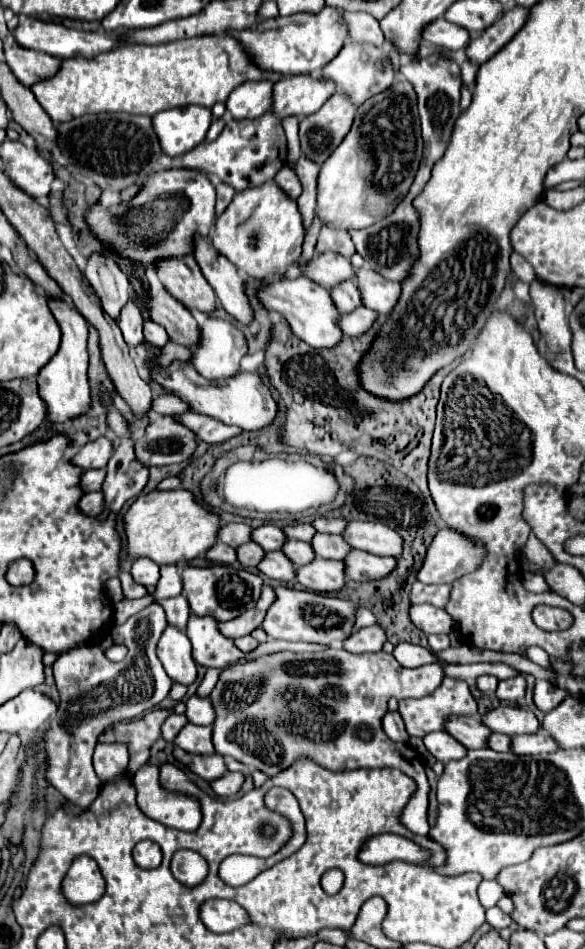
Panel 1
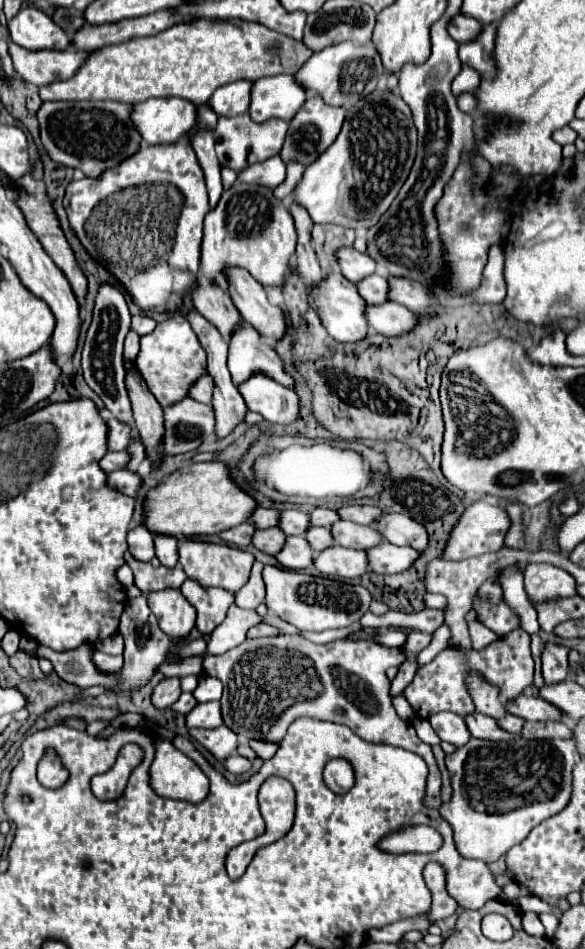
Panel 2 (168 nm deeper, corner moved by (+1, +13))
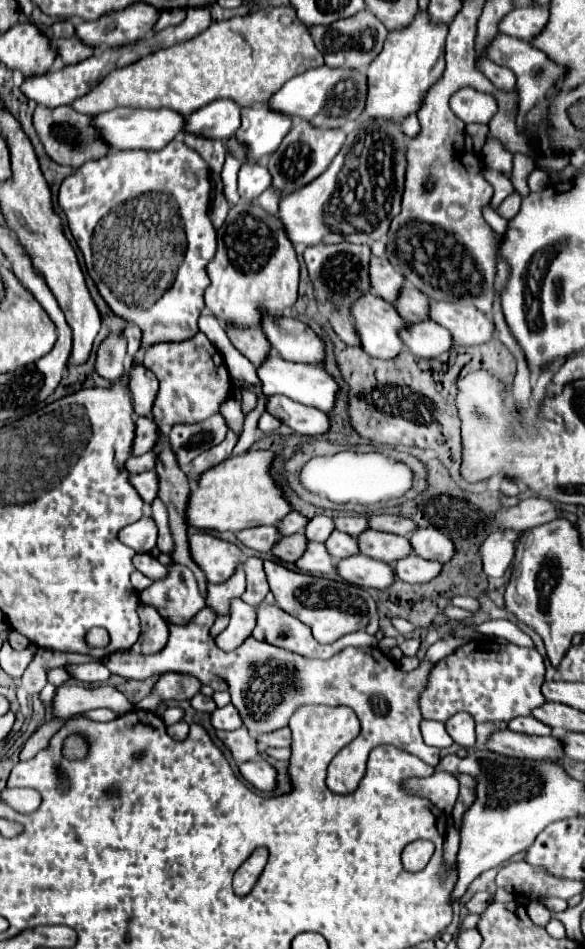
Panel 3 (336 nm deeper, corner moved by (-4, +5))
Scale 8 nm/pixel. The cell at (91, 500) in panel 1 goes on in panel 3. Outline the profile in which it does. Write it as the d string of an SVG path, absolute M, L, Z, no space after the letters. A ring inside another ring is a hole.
M145 471L145 473L139 473L139 475L131 475L131 483L147 505L157 497L159 479L157 479L155 471Z

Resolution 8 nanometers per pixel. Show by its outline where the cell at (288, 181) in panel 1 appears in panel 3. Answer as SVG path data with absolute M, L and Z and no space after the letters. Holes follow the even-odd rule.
M243 163L239 169L239 195L245 201L253 201L271 185L271 175L261 163Z

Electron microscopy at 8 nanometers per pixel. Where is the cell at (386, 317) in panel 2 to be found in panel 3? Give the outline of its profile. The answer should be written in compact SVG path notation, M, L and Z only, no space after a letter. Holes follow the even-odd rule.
M423 321L407 327L401 333L401 339L407 351L425 359L435 359L455 347L453 335L435 321Z

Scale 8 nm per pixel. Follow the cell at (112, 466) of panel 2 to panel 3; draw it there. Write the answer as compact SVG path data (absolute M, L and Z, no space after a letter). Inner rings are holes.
M149 451L147 455L131 457L131 459L125 463L125 467L127 467L131 473L143 473L143 471L155 469L155 461L157 461L157 451Z

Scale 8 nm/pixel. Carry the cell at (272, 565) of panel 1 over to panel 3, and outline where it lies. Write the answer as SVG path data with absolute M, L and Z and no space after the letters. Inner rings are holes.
M311 541L303 557L297 561L297 567L311 575L325 575L325 573L335 571L335 561L331 559L325 543Z

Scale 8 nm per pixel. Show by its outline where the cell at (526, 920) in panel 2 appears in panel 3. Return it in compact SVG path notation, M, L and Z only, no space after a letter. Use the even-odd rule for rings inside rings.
M539 901L529 903L529 905L527 905L527 913L529 913L529 917L531 917L531 921L533 921L535 925L547 925L549 919L551 919L549 909L547 909L543 903L539 903Z

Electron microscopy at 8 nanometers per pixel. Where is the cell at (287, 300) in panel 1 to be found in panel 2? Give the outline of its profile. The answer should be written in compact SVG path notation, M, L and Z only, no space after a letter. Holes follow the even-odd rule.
M330 271L328 275L324 275L322 283L318 283L318 287L314 287L314 291L308 291L308 297L310 297L310 305L318 311L318 317L322 321L322 325L326 327L326 333L332 339L336 339L340 343L350 343L350 341L358 341L366 335L366 331L368 331L368 323L364 317L366 303L358 295L356 285L350 283L348 279L344 279L338 271Z

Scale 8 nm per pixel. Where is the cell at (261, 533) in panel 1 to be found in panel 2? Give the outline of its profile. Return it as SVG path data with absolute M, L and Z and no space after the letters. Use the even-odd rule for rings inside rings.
M282 511L282 519L278 521L278 527L284 535L304 535L310 527L308 515L302 511Z

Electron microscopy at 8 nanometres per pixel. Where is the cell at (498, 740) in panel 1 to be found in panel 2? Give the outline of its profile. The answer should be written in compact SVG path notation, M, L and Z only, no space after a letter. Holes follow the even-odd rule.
M506 713L504 717L500 717L500 719L498 719L498 725L500 725L506 733L518 735L518 733L520 733L520 729L522 729L522 725L524 725L524 719L520 719L520 717L516 717L516 715Z

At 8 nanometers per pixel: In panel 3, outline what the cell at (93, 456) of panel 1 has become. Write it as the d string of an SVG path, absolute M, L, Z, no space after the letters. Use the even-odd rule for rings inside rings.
M137 417L133 455L145 455L147 451L151 451L157 445L159 437L159 425L151 417Z

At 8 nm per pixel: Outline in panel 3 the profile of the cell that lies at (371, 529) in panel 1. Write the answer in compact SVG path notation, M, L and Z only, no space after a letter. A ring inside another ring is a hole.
M433 527L417 529L411 535L411 545L413 545L413 551L423 559L447 563L451 555L455 555L455 545L451 543L451 539L447 539L447 535L443 535L439 529L433 529Z

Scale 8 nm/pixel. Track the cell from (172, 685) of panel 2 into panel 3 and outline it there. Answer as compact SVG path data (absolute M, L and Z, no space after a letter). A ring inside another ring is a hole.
M163 673L159 675L159 681L155 683L153 691L141 699L136 705L139 710L155 712L161 701L185 701L191 699L195 693L199 693L203 683L199 683L199 679L195 679L193 675L185 675L185 673Z

